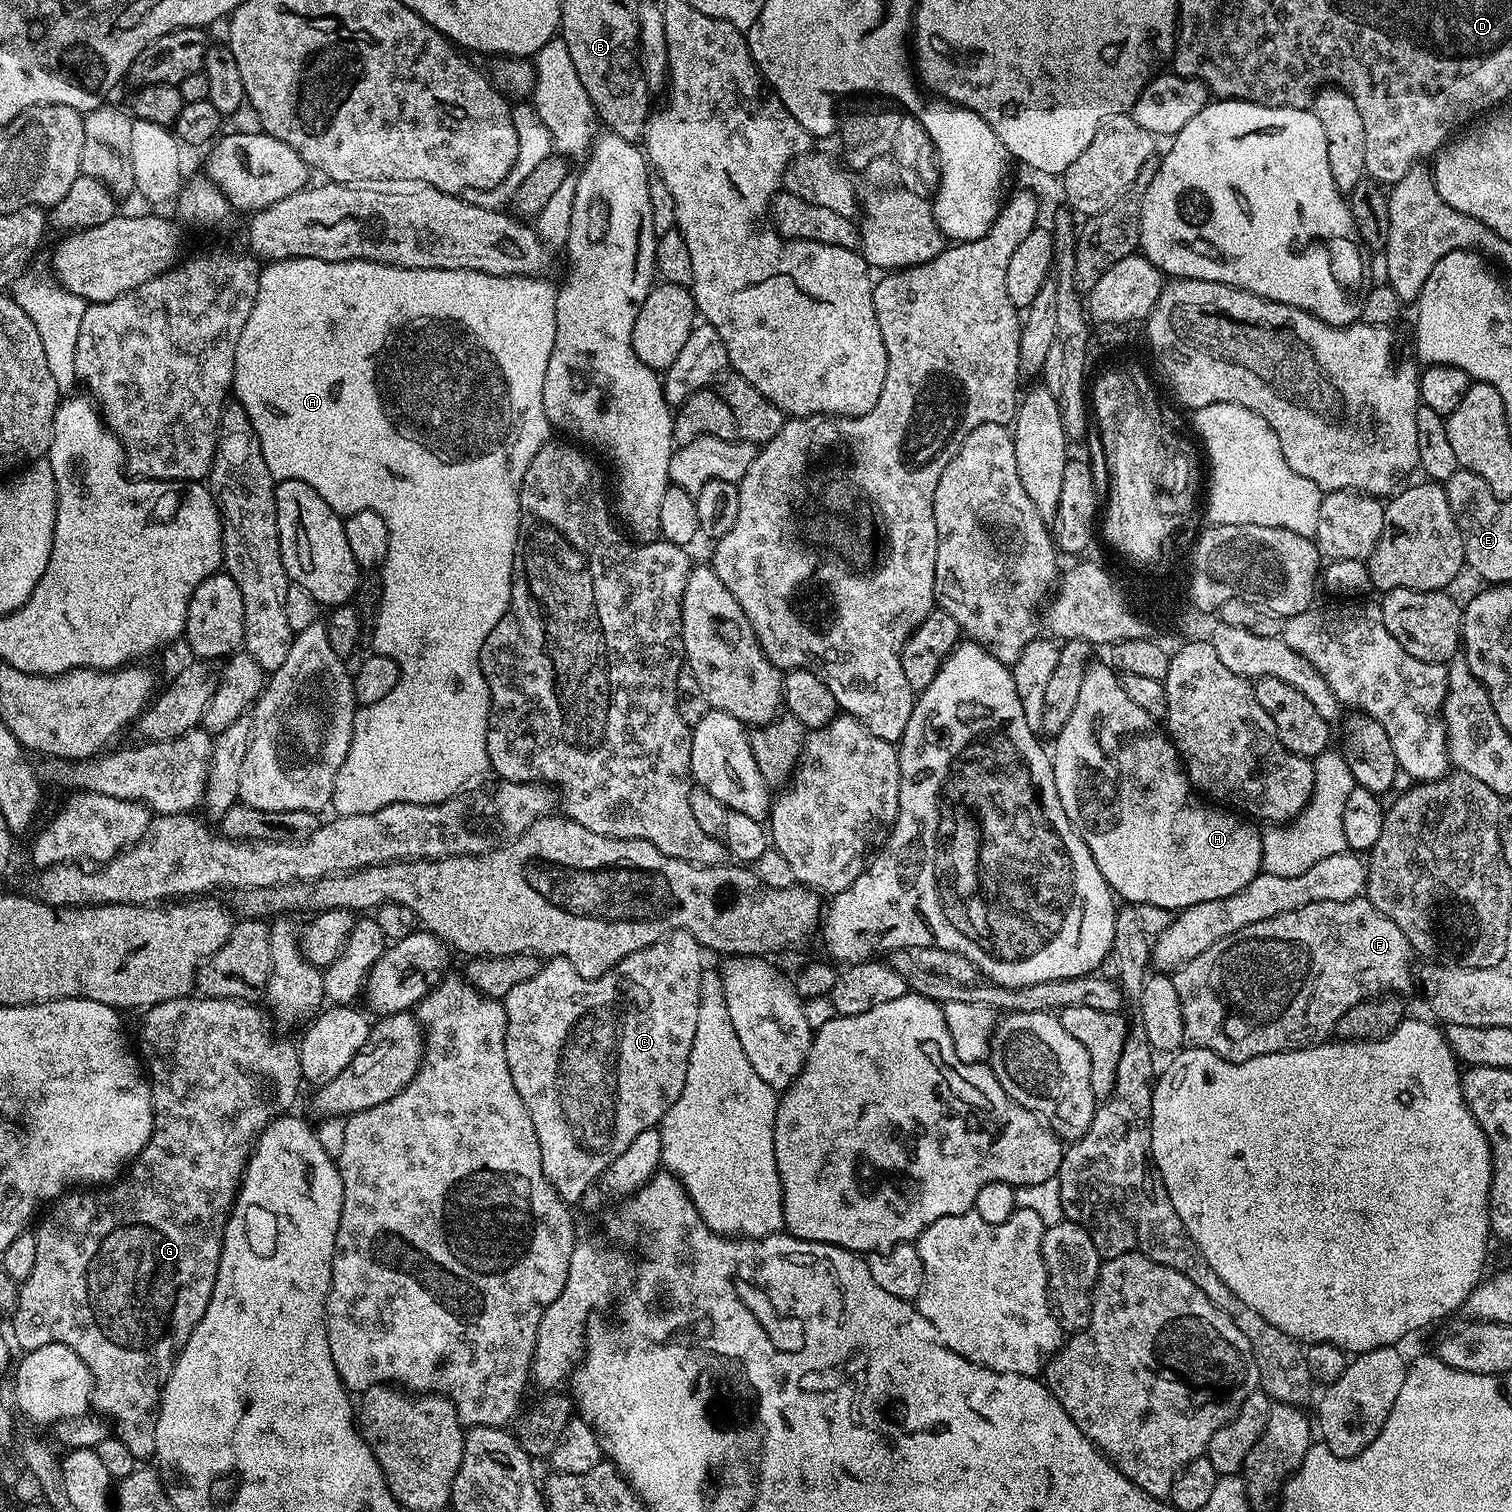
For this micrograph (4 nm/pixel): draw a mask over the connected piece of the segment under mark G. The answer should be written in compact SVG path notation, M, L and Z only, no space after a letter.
M193 994L158 1002L143 1013L138 1052L146 1065L152 1086L150 1138L123 1178L117 1179L111 1186L100 1186L95 1190L69 1191L43 1213L44 1221L40 1225L37 1223L34 1228L38 1242L38 1250L34 1255L38 1259L34 1262L30 1278L26 1278L19 1285L16 1306L10 1316L13 1336L11 1339L14 1344L16 1339L20 1350L33 1352L38 1350L38 1346L61 1344L70 1346L70 1350L74 1350L74 1354L78 1354L78 1358L86 1362L92 1375L91 1407L110 1421L115 1435L119 1436L122 1442L126 1442L130 1454L134 1454L137 1462L151 1461L156 1455L156 1419L160 1413L160 1396L164 1393L166 1382L176 1364L176 1357L186 1346L190 1334L194 1334L198 1322L202 1322L202 1314L206 1314L206 1306L212 1297L218 1274L226 1222L232 1213L232 1205L236 1203L236 1194L240 1191L240 1181L244 1179L244 1171L252 1157L256 1138L264 1133L264 1128L270 1121L285 1115L291 1109L288 1107L295 1102L296 1095L300 1092L300 1084L302 1085L299 1047L293 1041L291 1044L290 1041L275 1036L272 1033L273 1021L269 1013L263 1007L256 1007L260 1006L246 1000L218 1000L214 996Z

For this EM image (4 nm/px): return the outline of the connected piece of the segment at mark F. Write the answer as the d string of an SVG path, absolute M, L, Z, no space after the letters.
M1366 898L1344 902L1310 902L1310 906L1302 906L1298 910L1290 910L1274 918L1266 918L1266 922L1254 922L1254 926L1242 926L1242 930L1230 934L1230 938L1222 938L1222 942L1214 942L1210 950L1202 950L1198 958L1190 958L1190 962L1177 968L1172 981L1174 990L1178 990L1178 1002L1182 1006L1185 1037L1195 1047L1205 1048L1218 1054L1223 1060L1241 1064L1250 1058L1258 1058L1275 1052L1293 1052L1310 1048L1313 1044L1325 1043L1335 1033L1338 1018L1342 1018L1346 1010L1381 994L1404 994L1404 991L1414 984L1412 977L1414 968L1408 965L1412 959L1414 959L1414 953L1406 934L1402 934L1402 930L1398 930L1398 926L1394 926L1394 922L1390 922L1386 914L1382 914Z

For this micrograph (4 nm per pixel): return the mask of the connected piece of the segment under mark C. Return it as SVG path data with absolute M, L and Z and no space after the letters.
M671 931L663 940L622 958L596 980L582 978L569 960L553 956L541 963L534 978L518 982L502 998L506 1010L506 1066L510 1066L514 1090L522 1094L522 1102L530 1110L546 1178L565 1204L583 1201L610 1162L642 1130L656 1128L666 1110L678 1102L686 1082L694 1030L698 1030L700 979L706 971L703 954L702 945L689 932Z

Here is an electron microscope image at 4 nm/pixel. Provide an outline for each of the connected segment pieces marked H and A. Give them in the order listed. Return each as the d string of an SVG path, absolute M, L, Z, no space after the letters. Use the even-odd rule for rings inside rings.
M1089 663L1089 664L1088 664L1088 665L1087 665L1087 667L1085 667L1085 669L1084 669L1084 677L1083 677L1083 678L1082 678L1082 686L1081 686L1081 687L1080 687L1080 688L1079 688L1079 690L1078 690L1078 702L1077 702L1077 703L1076 703L1076 704L1075 704L1075 706L1074 706L1074 711L1072 711L1072 713L1071 713L1071 714L1070 714L1070 722L1066 722L1066 726L1062 726L1062 730L1061 730L1061 731L1060 731L1060 732L1057 732L1057 733L1055 733L1055 736L1054 736L1054 740L1056 740L1056 752L1055 752L1055 751L1053 751L1053 752L1052 752L1052 753L1051 753L1051 757L1052 757L1052 769L1053 769L1053 770L1054 770L1054 786L1058 786L1058 798L1059 798L1059 799L1060 799L1060 801L1061 801L1061 802L1062 802L1062 810L1066 810L1066 818L1070 818L1070 822L1071 822L1071 823L1072 823L1072 824L1073 824L1073 825L1074 825L1074 827L1076 827L1076 830L1077 830L1077 832L1079 832L1079 833L1080 833L1080 837L1082 837L1082 839L1084 839L1084 841L1085 841L1085 842L1086 842L1086 846L1087 846L1087 847L1088 847L1088 849L1089 849L1089 850L1090 850L1090 854L1091 854L1091 855L1092 855L1092 857L1093 857L1093 858L1094 858L1094 862L1095 862L1095 863L1096 863L1096 865L1097 865L1097 866L1098 866L1098 870L1102 870L1102 874L1103 874L1103 875L1104 875L1104 877L1105 877L1105 878L1106 878L1106 882L1107 882L1107 883L1108 883L1108 884L1109 884L1109 885L1110 885L1110 887L1112 887L1112 890L1113 890L1113 893L1115 893L1115 895L1116 895L1116 896L1117 896L1117 897L1119 897L1119 899L1120 899L1120 900L1121 900L1121 901L1123 901L1123 900L1122 900L1122 899L1124 899L1124 902L1127 902L1127 903L1128 903L1128 904L1129 904L1129 905L1132 905L1132 906L1139 906L1139 905L1141 905L1141 904L1149 904L1149 905L1150 905L1150 906L1158 906L1158 907L1159 907L1159 908L1170 908L1170 909L1173 909L1173 910L1179 910L1179 909L1181 909L1181 908L1189 908L1189 907L1190 907L1190 906L1194 906L1194 905L1195 905L1195 904L1197 904L1197 903L1198 903L1198 902L1210 902L1210 901L1211 901L1211 900L1213 900L1213 899L1214 899L1214 898L1230 898L1230 894L1238 894L1238 890L1242 890L1242 886L1246 886L1246 885L1247 885L1247 884L1249 884L1249 883L1250 883L1250 881L1252 881L1252 880L1253 880L1253 879L1254 879L1254 877L1256 877L1256 875L1258 875L1258 873L1259 873L1259 872L1261 872L1261 871L1262 871L1262 865L1263 865L1263 863L1264 863L1264 851L1263 851L1263 850L1262 850L1262 842L1263 842L1263 841L1264 841L1264 837L1263 837L1263 835L1262 835L1262 832L1261 832L1261 829L1259 829L1259 830L1258 830L1258 829L1256 829L1256 828L1255 828L1255 826L1256 826L1256 827L1257 827L1257 825L1256 825L1256 824L1255 824L1255 823L1252 823L1252 822L1249 822L1249 821L1248 821L1248 820L1247 820L1247 819L1244 819L1244 818L1241 818L1241 817L1240 817L1240 816L1239 816L1239 815L1236 815L1236 816L1237 816L1237 817L1236 817L1236 816L1230 816L1230 815L1229 815L1229 814L1228 814L1228 813L1226 813L1226 812L1229 812L1229 811L1226 811L1226 810L1225 810L1225 809L1224 809L1224 808L1223 808L1223 807L1220 807L1220 806L1212 806L1212 807L1216 807L1216 808L1207 808L1207 806L1206 806L1206 805L1204 805L1204 804L1203 804L1203 802L1204 802L1204 803L1205 803L1205 801L1204 801L1204 800L1203 800L1203 799L1201 799L1201 797L1200 797L1200 796L1199 796L1199 795L1196 795L1196 796L1197 796L1197 797L1196 797L1196 796L1192 796L1192 792L1193 792L1193 793L1194 793L1194 788L1193 788L1193 785L1192 785L1192 784L1191 784L1191 783L1190 783L1190 781L1189 781L1189 778L1188 778L1188 773L1187 773L1187 772L1185 772L1185 771L1184 771L1184 765L1183 765L1183 763L1182 763L1182 761L1181 761L1181 758L1180 758L1180 754L1179 754L1179 752L1177 752L1177 751L1176 751L1176 748L1175 748L1175 746L1173 746L1173 745L1172 745L1172 741L1171 741L1171 740L1169 740L1169 739L1168 739L1168 737L1167 737L1167 735L1165 735L1165 733L1164 733L1164 732L1163 732L1163 731L1161 731L1161 729L1160 729L1160 732L1159 732L1159 730L1158 730L1158 729L1156 729L1156 728L1159 728L1159 727L1158 727L1158 724L1157 724L1157 721L1155 721L1155 720L1153 720L1153 718L1152 718L1152 716L1151 716L1151 715L1150 715L1150 714L1146 714L1146 710L1138 710L1138 709L1137 709L1137 708L1132 708L1132 709L1131 709L1131 710L1127 710L1127 711L1128 711L1128 712L1112 712L1112 711L1114 711L1114 710L1115 710L1115 708L1116 708L1116 707L1118 707L1118 706L1119 706L1119 704L1121 704L1121 705L1122 705L1122 706L1128 706L1128 705L1130 705L1130 698L1129 698L1129 696L1127 696L1127 695L1126 695L1126 690L1125 690L1125 689L1124 689L1124 685L1123 685L1123 683L1122 683L1122 680L1121 680L1121 677L1120 677L1120 676L1119 676L1119 675L1117 675L1117 673L1116 673L1116 672L1115 672L1115 671L1113 671L1113 669L1112 669L1112 668L1111 668L1111 667L1109 667L1109 665L1108 665L1108 664L1107 664L1107 663L1104 663L1104 664L1092 664L1092 663ZM1099 708L1101 708L1101 710L1102 710L1102 711L1104 711L1104 712L1112 712L1112 713L1110 713L1110 714L1109 714L1109 716L1108 716L1108 721L1106 721L1106 722L1105 722L1105 724L1104 724L1104 725L1100 725L1100 724L1096 724L1096 725L1094 725L1094 726L1093 726L1093 728L1092 728L1092 715L1094 715L1094 714L1095 714L1095 712L1096 712L1096 711L1098 711L1098 710L1099 710Z
M294 258L293 260L273 260L267 266L261 267L258 292L254 298L254 306L250 310L250 318L246 318L246 326L242 326L242 338L238 338L238 346L234 354L234 379L232 392L235 403L242 405L250 422L254 426L254 434L258 434L258 442L262 446L262 458L266 458L266 466L270 466L273 480L297 480L306 482L306 486L314 486L318 494L326 502L326 506L335 512L347 514L358 510L374 510L386 522L386 530L390 534L390 550L388 558L383 565L380 576L380 609L376 612L376 629L372 632L372 644L377 653L389 656L398 662L400 667L400 681L382 702L365 704L359 709L354 718L354 730L350 750L346 754L346 762L336 775L334 790L332 791L331 807L336 816L349 816L350 814L366 814L377 812L387 804L410 802L411 804L440 804L444 800L457 795L463 784L468 784L479 772L488 772L488 751L486 750L486 730L488 729L488 711L492 705L490 690L486 678L480 669L480 651L484 640L498 626L498 622L506 614L508 603L512 597L512 567L516 557L516 543L520 533L520 480L526 474L526 466L534 462L534 454L543 444L549 443L554 429L552 423L546 418L546 410L542 406L542 382L546 378L546 362L550 360L550 350L554 350L554 334L556 333L556 288L548 285L546 281L535 276L495 276L492 273L475 272L474 270L438 270L437 268L395 268L389 264L375 264L369 260L343 260L342 262L326 262L318 258Z

